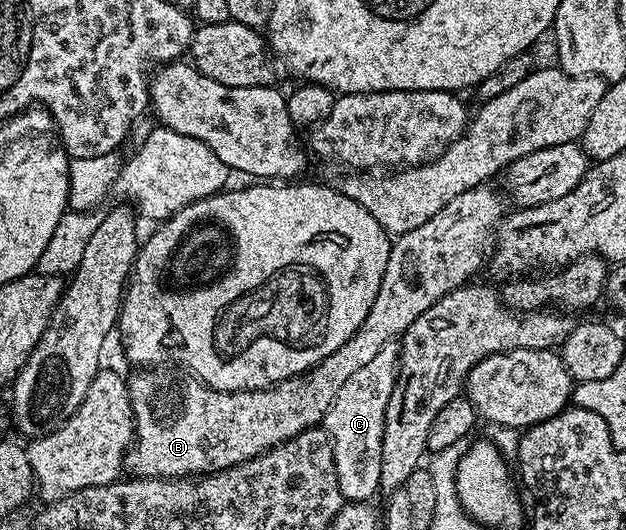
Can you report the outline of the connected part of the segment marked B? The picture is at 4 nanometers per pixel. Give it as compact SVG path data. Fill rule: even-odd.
M492 186L471 188L458 194L458 198L446 202L446 206L442 206L442 210L438 210L438 214L430 218L430 222L422 222L418 230L410 230L395 237L390 258L386 262L386 274L382 274L382 286L378 286L378 294L374 298L374 306L370 306L370 314L366 314L362 326L345 344L338 346L334 354L314 365L311 370L258 392L219 392L191 374L171 376L168 372L160 372L164 370L133 371L136 373L128 380L128 393L136 435L126 457L127 471L132 471L129 473L136 478L199 478L253 460L255 456L302 434L302 430L317 427L330 410L338 390L346 386L346 378L358 374L358 370L362 370L366 362L378 355L382 346L403 336L414 318L430 310L434 302L456 288L464 287L483 264L485 267L496 246L496 229L506 215L505 197L500 197L494 189L488 187Z

